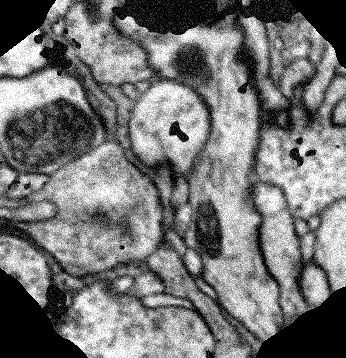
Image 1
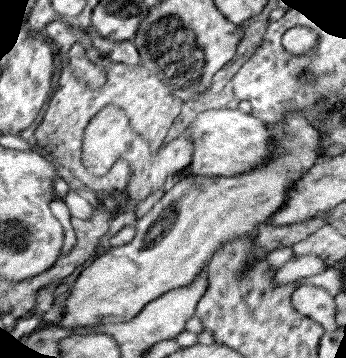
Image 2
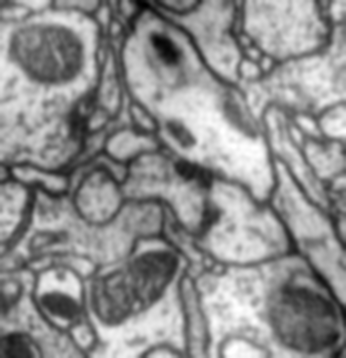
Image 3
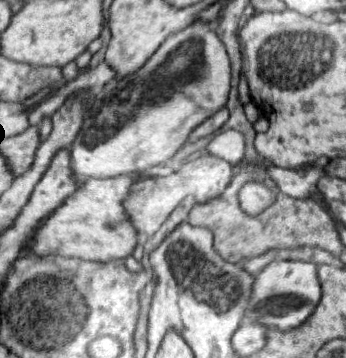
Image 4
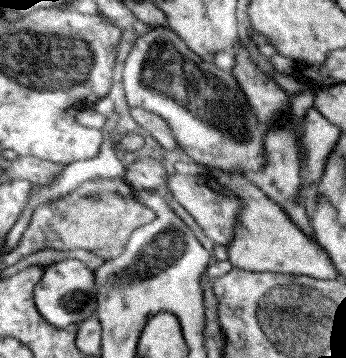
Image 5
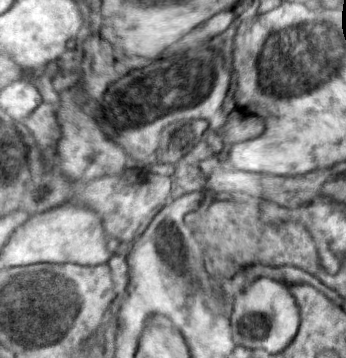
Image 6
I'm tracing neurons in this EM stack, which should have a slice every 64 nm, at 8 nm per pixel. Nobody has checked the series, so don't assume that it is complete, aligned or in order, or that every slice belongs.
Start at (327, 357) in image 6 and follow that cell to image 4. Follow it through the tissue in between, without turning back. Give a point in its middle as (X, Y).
(336, 355)

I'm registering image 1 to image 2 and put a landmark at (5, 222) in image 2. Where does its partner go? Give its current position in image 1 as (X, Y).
(156, 351)

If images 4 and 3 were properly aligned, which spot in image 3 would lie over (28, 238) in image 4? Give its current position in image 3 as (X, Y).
(309, 242)

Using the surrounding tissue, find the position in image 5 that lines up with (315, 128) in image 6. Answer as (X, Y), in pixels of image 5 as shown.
(30, 120)

